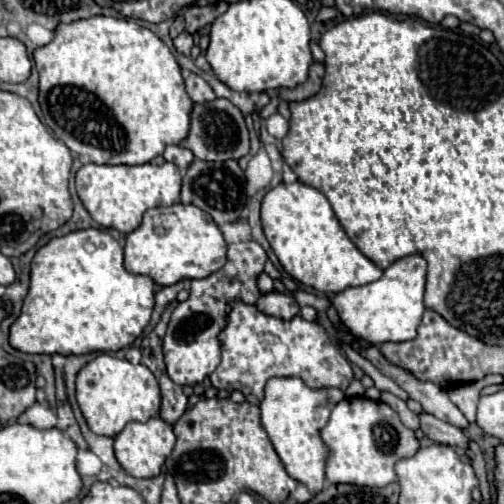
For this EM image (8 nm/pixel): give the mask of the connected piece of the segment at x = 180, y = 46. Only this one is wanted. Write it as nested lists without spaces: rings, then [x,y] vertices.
[[[182,32],[182,34],[174,40],[174,46],[176,46],[176,50],[182,52],[184,56],[190,56],[190,50],[192,50],[192,46],[194,46],[194,38],[192,38],[192,34]]]

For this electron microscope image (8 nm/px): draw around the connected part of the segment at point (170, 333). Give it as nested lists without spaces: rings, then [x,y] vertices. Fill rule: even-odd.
[[[238,242],[228,244],[228,260],[224,268],[208,278],[192,280],[190,298],[180,302],[170,318],[166,336],[164,336],[164,360],[166,372],[174,384],[194,386],[210,376],[220,364],[220,342],[218,334],[228,324],[228,314],[236,300],[244,304],[256,304],[260,290],[256,286],[258,276],[264,272],[268,256],[258,242]]]

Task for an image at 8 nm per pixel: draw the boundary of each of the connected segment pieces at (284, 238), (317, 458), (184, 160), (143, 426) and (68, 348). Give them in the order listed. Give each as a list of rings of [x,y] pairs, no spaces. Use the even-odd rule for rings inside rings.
[[[282,182],[268,190],[262,200],[262,226],[284,272],[304,286],[336,294],[344,288],[370,284],[382,278],[382,270],[346,236],[326,196],[312,186],[302,182]]]
[[[276,376],[266,382],[266,396],[260,404],[262,426],[268,432],[274,450],[286,466],[286,472],[302,482],[312,494],[324,490],[326,462],[330,448],[320,438],[320,430],[328,424],[332,408],[344,398],[340,388],[310,388],[302,378]]]
[[[168,146],[166,152],[164,152],[164,160],[176,164],[178,170],[184,174],[184,172],[188,170],[188,166],[192,164],[194,156],[192,156],[192,152],[188,152],[188,150],[182,148],[182,146]]]
[[[150,418],[148,422],[130,422],[126,428],[114,436],[114,450],[120,466],[132,474],[134,478],[152,478],[160,474],[160,468],[164,466],[166,458],[174,450],[174,430],[168,422],[162,418]]]
[[[90,228],[90,230],[76,230],[76,232],[70,232],[70,234],[60,236],[60,238],[52,238],[48,244],[44,244],[36,252],[36,256],[30,264],[30,270],[32,270],[30,272],[30,290],[28,290],[28,296],[24,300],[22,314],[10,328],[10,346],[20,350],[20,352],[26,352],[26,354],[62,354],[62,356],[70,356],[70,354],[80,356],[80,354],[90,354],[90,352],[116,352],[116,350],[122,350],[122,348],[130,346],[144,332],[144,328],[150,322],[150,316],[152,316],[152,310],[154,310],[154,280],[150,276],[126,272],[126,268],[124,268],[124,248],[108,232]]]

